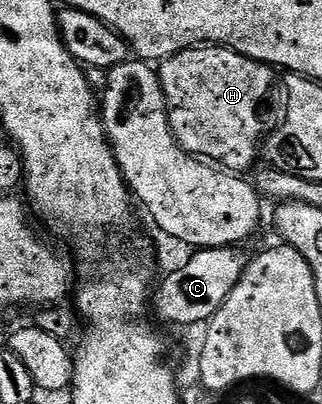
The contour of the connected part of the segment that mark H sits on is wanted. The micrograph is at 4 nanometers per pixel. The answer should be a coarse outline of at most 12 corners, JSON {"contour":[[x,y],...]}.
{"contour":[[216,44],[160,63],[175,140],[252,171],[274,67]]}

